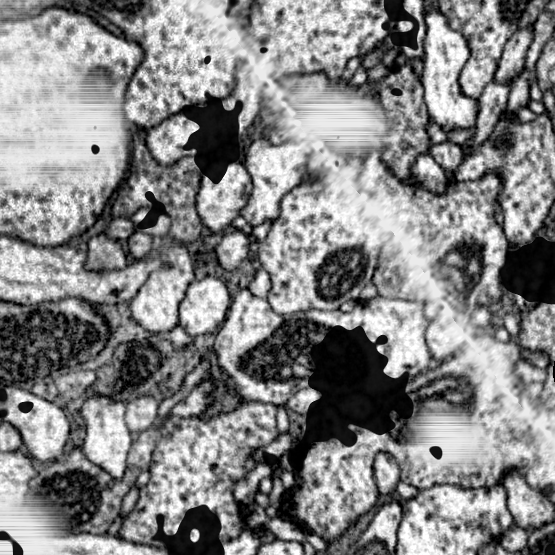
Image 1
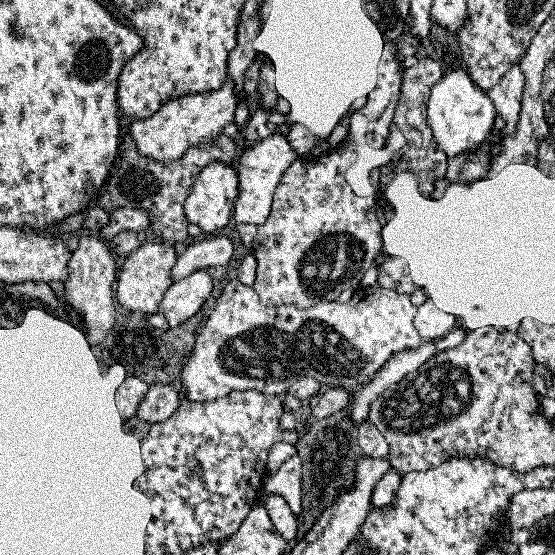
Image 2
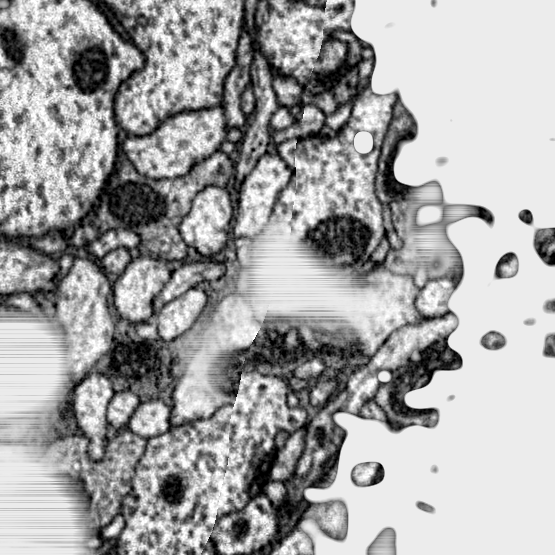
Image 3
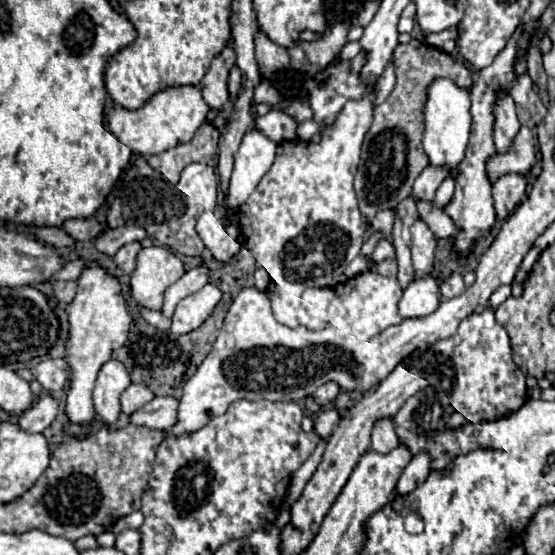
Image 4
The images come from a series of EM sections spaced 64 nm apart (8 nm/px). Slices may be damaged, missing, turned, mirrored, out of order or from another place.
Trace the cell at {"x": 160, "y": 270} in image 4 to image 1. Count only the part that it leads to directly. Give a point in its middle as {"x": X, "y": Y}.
{"x": 155, "y": 307}

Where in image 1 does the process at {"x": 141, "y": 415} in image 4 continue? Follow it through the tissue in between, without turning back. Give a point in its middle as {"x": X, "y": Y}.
{"x": 200, "y": 397}

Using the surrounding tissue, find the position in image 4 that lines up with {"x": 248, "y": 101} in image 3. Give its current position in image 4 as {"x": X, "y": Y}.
{"x": 235, "y": 74}

